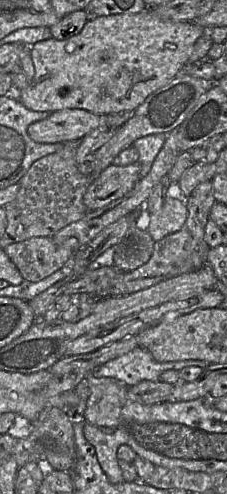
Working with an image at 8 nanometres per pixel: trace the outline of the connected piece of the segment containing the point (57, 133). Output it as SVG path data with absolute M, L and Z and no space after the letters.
M63 109L30 124L27 132L30 138L38 143L79 141L94 130L117 130L132 116L132 113L98 115L84 109Z

